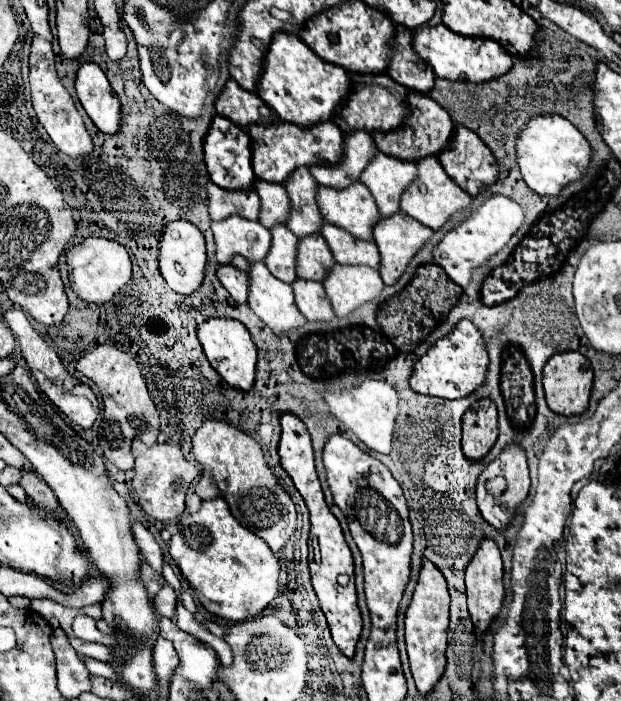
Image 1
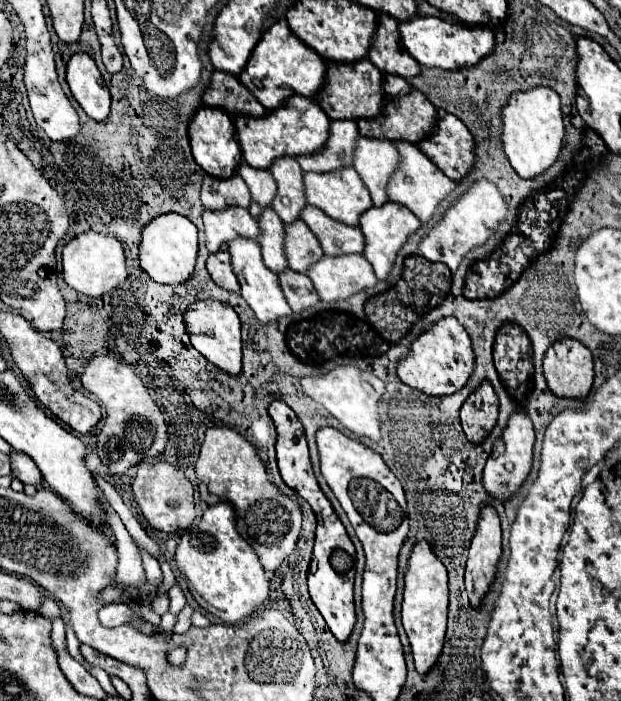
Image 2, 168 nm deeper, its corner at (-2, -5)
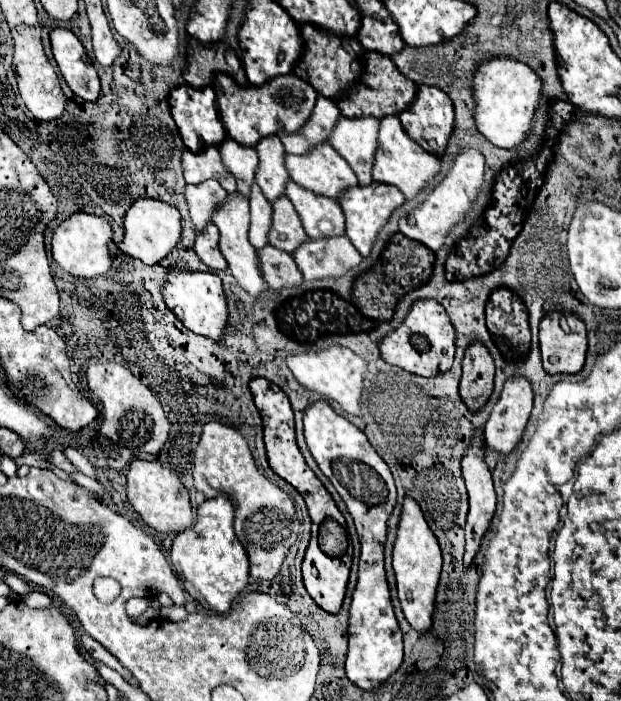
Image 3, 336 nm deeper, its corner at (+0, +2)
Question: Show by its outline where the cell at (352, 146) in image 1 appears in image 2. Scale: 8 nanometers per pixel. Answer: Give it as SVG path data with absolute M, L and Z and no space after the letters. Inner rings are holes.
M331 121L331 141L327 141L327 149L323 149L323 153L315 153L315 157L295 157L295 159L303 171L315 173L351 167L357 137L359 131L355 121Z

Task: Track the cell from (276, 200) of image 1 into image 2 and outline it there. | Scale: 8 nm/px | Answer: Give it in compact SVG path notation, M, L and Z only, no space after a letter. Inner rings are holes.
M243 161L243 165L239 165L239 177L243 177L243 181L247 183L249 191L251 191L251 205L249 205L249 213L253 217L261 215L261 211L265 207L271 205L277 185L271 173L267 173L267 169L251 169L251 165L247 165Z

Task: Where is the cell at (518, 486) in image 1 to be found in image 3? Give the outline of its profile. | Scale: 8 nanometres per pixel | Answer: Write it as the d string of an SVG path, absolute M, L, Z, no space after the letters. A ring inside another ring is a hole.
M513 378L503 386L501 398L495 404L485 426L485 444L489 450L507 456L525 434L533 408L533 392L525 378Z

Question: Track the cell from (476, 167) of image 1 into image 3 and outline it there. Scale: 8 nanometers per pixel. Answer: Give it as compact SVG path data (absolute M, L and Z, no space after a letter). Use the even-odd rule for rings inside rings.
M419 86L419 92L409 110L399 114L405 132L433 152L433 144L445 148L455 130L455 110L451 100L433 86Z

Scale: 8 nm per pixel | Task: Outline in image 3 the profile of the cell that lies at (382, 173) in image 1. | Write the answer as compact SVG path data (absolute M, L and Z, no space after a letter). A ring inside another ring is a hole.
M341 116L329 144L349 162L361 186L373 182L371 170L377 152L379 120L377 118L345 118Z

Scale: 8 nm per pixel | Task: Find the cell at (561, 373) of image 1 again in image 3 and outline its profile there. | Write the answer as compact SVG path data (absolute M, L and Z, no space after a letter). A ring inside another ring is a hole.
M547 314L539 324L539 342L547 374L577 374L583 370L587 332L585 324L575 314ZM561 318L565 320L567 330L563 330Z

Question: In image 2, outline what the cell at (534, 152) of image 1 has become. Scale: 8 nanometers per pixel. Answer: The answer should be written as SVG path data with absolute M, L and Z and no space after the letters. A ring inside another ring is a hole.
M535 87L511 95L501 109L501 143L511 167L523 177L533 179L547 167L551 167L561 151L561 141L565 137L559 95L551 87Z

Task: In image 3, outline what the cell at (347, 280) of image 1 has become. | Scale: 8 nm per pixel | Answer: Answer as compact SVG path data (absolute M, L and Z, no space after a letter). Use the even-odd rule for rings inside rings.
M345 236L309 240L293 254L305 280L341 278L351 268L361 264L361 254Z

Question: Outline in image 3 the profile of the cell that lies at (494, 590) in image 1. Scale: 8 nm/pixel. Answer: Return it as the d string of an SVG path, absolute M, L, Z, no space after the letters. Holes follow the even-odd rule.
M477 434L477 442L473 442L473 446L469 448L469 454L465 454L461 466L463 466L463 478L465 478L465 486L469 492L469 516L467 516L467 524L465 524L465 568L469 568L473 564L473 558L477 556L479 548L481 548L481 540L485 536L485 532L491 526L493 514L495 514L495 506L497 506L497 498L495 498L495 490L493 490L493 480L491 480L491 472L487 470L487 464L483 460L483 452L485 452L485 444L481 434Z

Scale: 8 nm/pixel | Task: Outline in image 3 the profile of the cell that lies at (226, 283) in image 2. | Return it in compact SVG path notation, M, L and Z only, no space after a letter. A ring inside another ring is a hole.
M209 224L203 232L197 232L195 252L213 272L227 270L227 262L225 262L223 254L219 252L219 230L217 230L217 226Z

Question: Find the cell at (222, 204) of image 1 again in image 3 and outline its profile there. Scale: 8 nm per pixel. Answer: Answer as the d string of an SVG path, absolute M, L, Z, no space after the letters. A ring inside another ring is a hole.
M215 146L205 148L205 154L193 154L185 150L183 154L183 170L185 170L185 180L187 184L201 184L209 178L215 178L221 182L221 186L233 194L237 192L237 180L229 170L225 168L219 150Z

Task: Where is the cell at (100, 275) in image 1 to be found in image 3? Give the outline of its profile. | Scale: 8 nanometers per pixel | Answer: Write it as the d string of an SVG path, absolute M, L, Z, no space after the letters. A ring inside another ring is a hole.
M77 212L55 228L55 234L51 240L51 254L53 254L55 262L63 270L67 270L71 276L77 276L77 278L103 276L103 274L107 274L107 270L111 268L111 262L113 262L111 254L107 250L107 242L111 238L113 238L113 230L105 220L101 220L99 216L85 214L85 212Z

